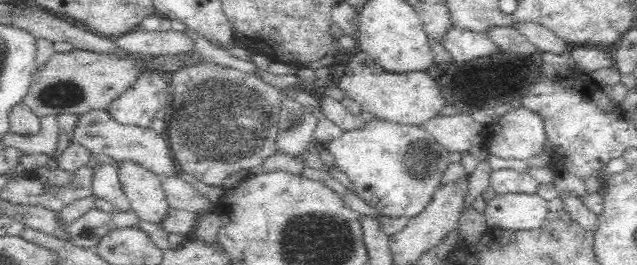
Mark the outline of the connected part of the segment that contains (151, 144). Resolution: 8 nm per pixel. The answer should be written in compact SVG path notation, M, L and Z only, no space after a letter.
M91 108L89 111L77 114L75 121L74 140L93 153L103 153L116 162L132 162L151 171L159 177L178 175L180 170L174 158L169 155L167 140L163 133L156 133L150 126L127 125L119 122L109 114L107 108Z

